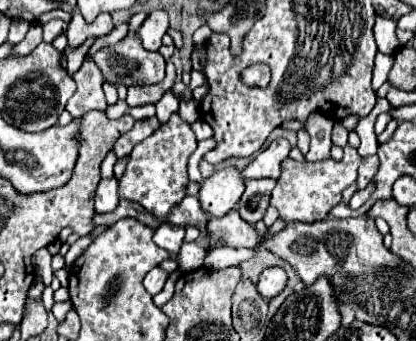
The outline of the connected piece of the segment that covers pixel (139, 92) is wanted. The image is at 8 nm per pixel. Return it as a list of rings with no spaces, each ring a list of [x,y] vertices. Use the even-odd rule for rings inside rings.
[[[169,60],[167,62],[167,74],[165,74],[165,80],[155,84],[155,86],[133,86],[129,88],[129,94],[127,94],[127,104],[129,106],[137,106],[137,102],[159,102],[159,98],[173,88],[173,82],[175,82],[175,66],[173,62]]]

